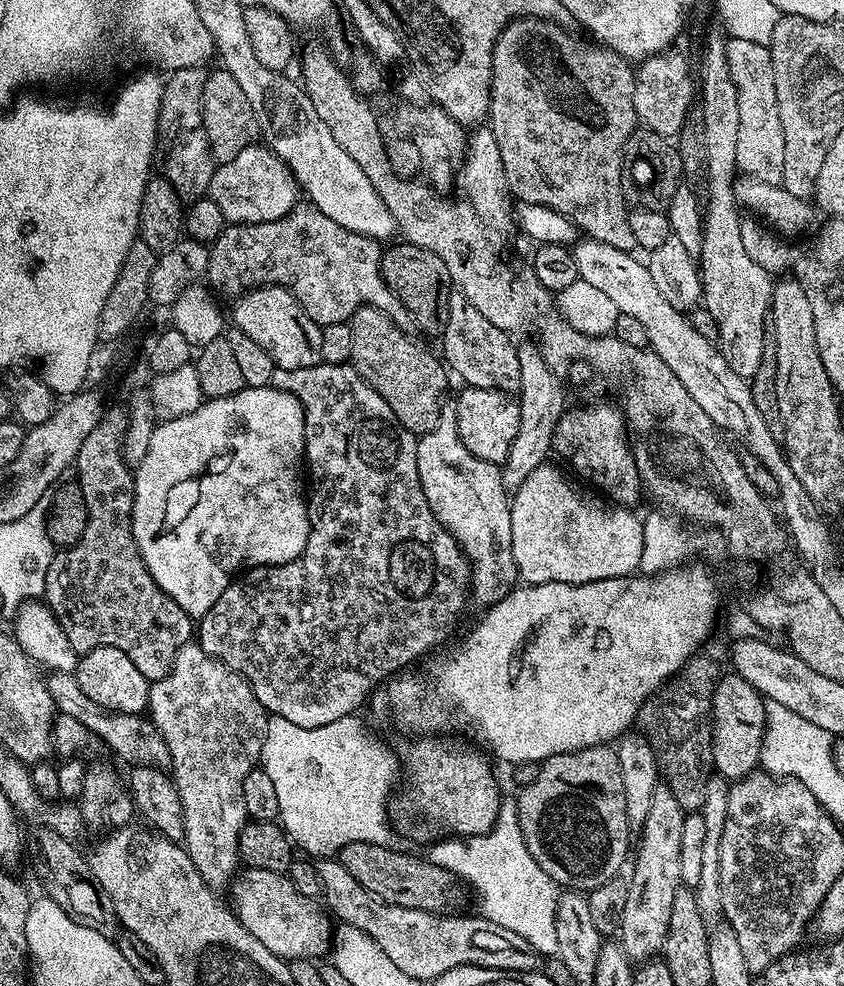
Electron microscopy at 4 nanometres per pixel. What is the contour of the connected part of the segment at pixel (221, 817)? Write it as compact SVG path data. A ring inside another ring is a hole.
M196 642L181 646L170 674L149 687L147 711L161 738L167 742L172 759L170 772L184 807L183 847L205 884L213 890L220 890L224 883L227 885L237 875L236 864L241 863L240 831L250 820L243 799L244 783L246 774L257 767L260 759L260 746L268 727L269 713L264 711L241 673L206 654Z

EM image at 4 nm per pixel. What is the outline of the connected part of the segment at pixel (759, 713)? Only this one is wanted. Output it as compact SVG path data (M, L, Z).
M735 674L721 675L712 699L712 762L715 771L729 782L747 776L761 763L764 750L766 701L746 678Z

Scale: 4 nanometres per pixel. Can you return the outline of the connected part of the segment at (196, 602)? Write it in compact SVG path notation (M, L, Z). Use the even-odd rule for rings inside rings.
M246 386L238 394L223 396L217 400L209 399L201 404L198 410L182 418L157 423L153 427L150 446L134 468L136 485L132 499L132 536L154 582L158 582L160 589L170 598L174 598L174 602L178 602L178 606L182 606L182 610L186 610L188 616L193 618L205 616L210 606L214 606L214 602L222 598L222 594L241 570L249 566L285 564L304 553L308 536L314 531L314 524L310 519L310 504L308 508L307 502L304 501L304 484L300 481L300 463L302 466L305 460L304 407L300 405L300 399L291 396L289 392L284 392L278 386L266 388Z

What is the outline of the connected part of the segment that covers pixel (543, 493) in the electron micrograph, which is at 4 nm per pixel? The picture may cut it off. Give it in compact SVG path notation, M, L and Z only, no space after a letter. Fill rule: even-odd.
M545 462L526 478L526 482L520 488L515 489L511 497L512 506L512 556L516 559L516 572L521 576L525 585L530 584L589 584L598 582L606 578L618 578L619 576L631 576L640 568L640 559L643 556L643 538L644 538L644 521L640 516L636 517L631 507L622 505L617 502L609 502L603 495L595 494L591 496L588 492L583 492L575 479L567 480L558 469L552 465L552 462Z

